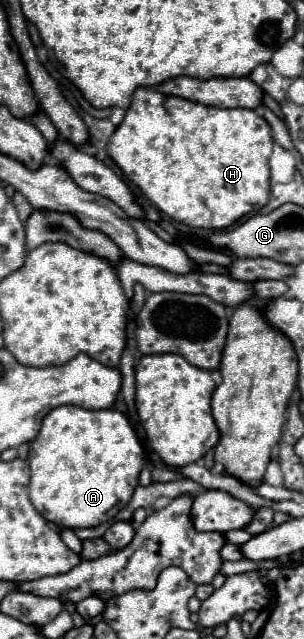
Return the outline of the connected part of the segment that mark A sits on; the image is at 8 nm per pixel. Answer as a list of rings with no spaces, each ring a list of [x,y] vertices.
[[[75,405],[55,407],[43,419],[41,431],[31,443],[29,449],[29,467],[31,467],[31,483],[29,497],[35,509],[57,527],[95,527],[113,519],[125,503],[129,503],[135,487],[139,485],[139,471],[143,467],[143,445],[139,443],[129,419],[119,409],[101,409],[87,411]]]

